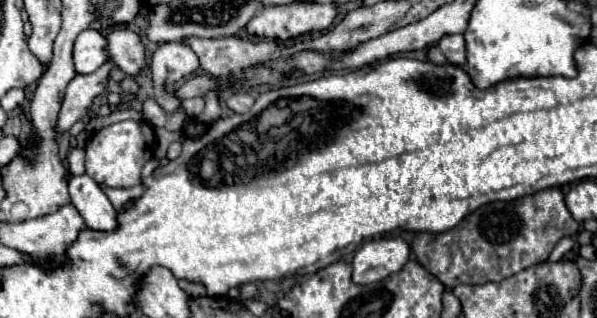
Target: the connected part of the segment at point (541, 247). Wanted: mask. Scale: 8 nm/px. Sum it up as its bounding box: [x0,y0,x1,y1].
[412,189,580,289]

